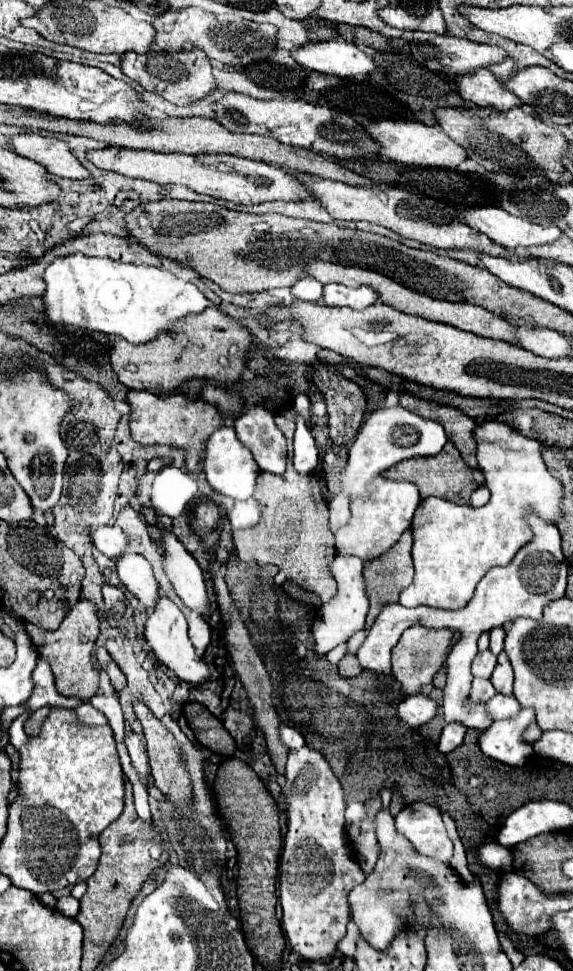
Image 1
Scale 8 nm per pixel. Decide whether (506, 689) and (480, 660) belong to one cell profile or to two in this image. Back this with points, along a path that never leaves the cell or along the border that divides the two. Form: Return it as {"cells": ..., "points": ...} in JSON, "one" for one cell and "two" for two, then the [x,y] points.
{"cells":"two","points":[[490,679],[491,675],[493,674],[493,671],[495,670],[495,667],[497,666],[497,656]]}

